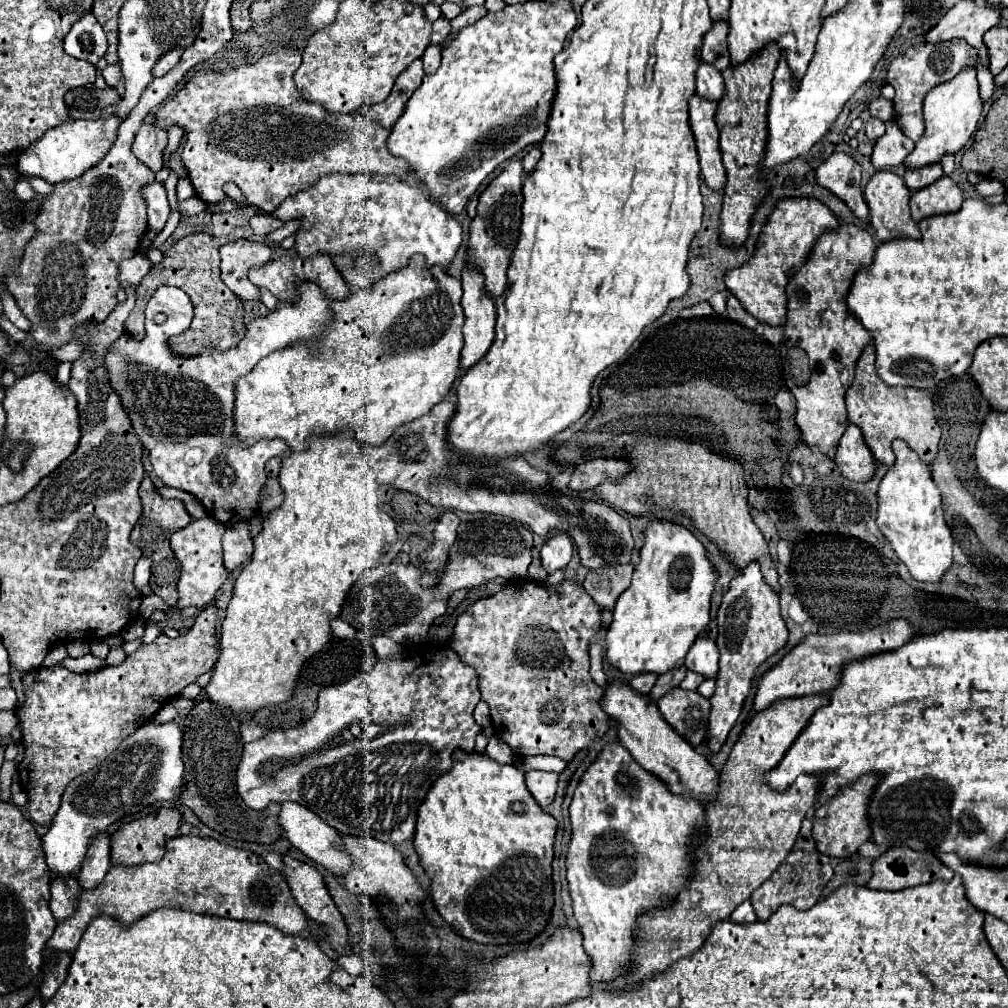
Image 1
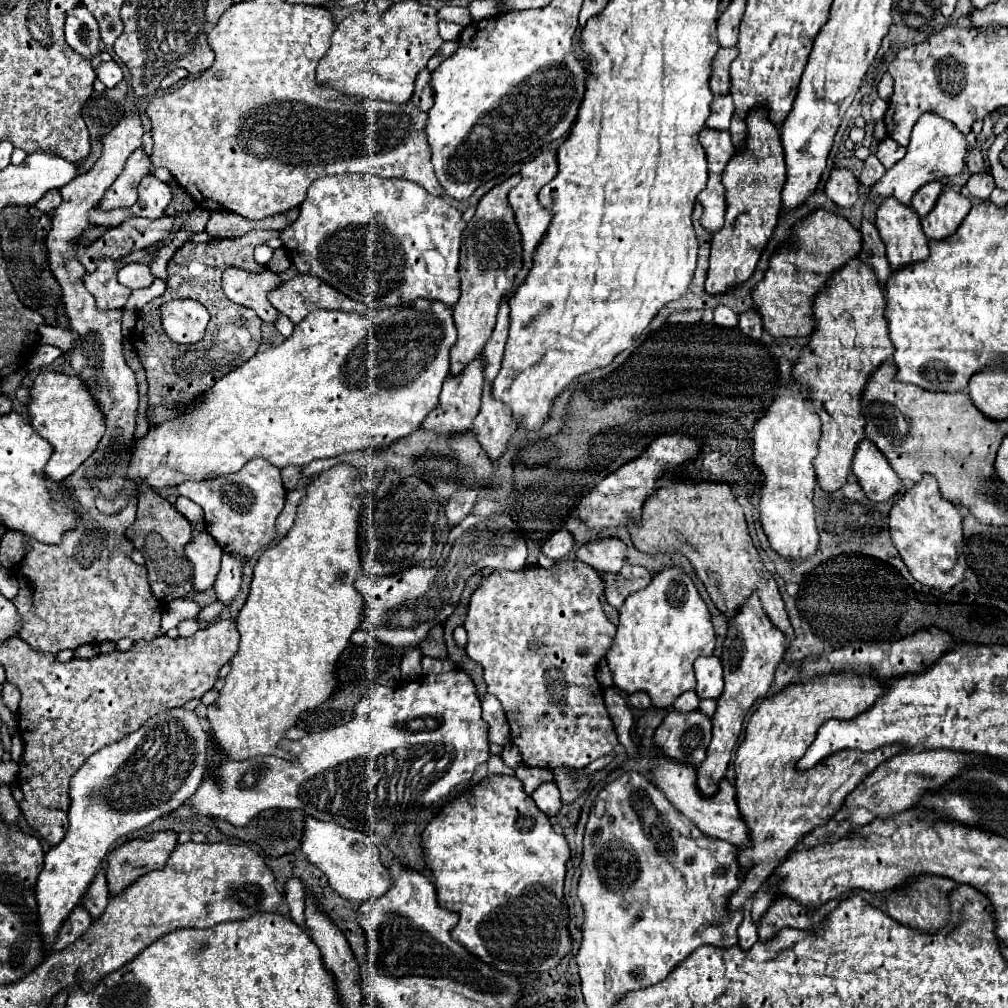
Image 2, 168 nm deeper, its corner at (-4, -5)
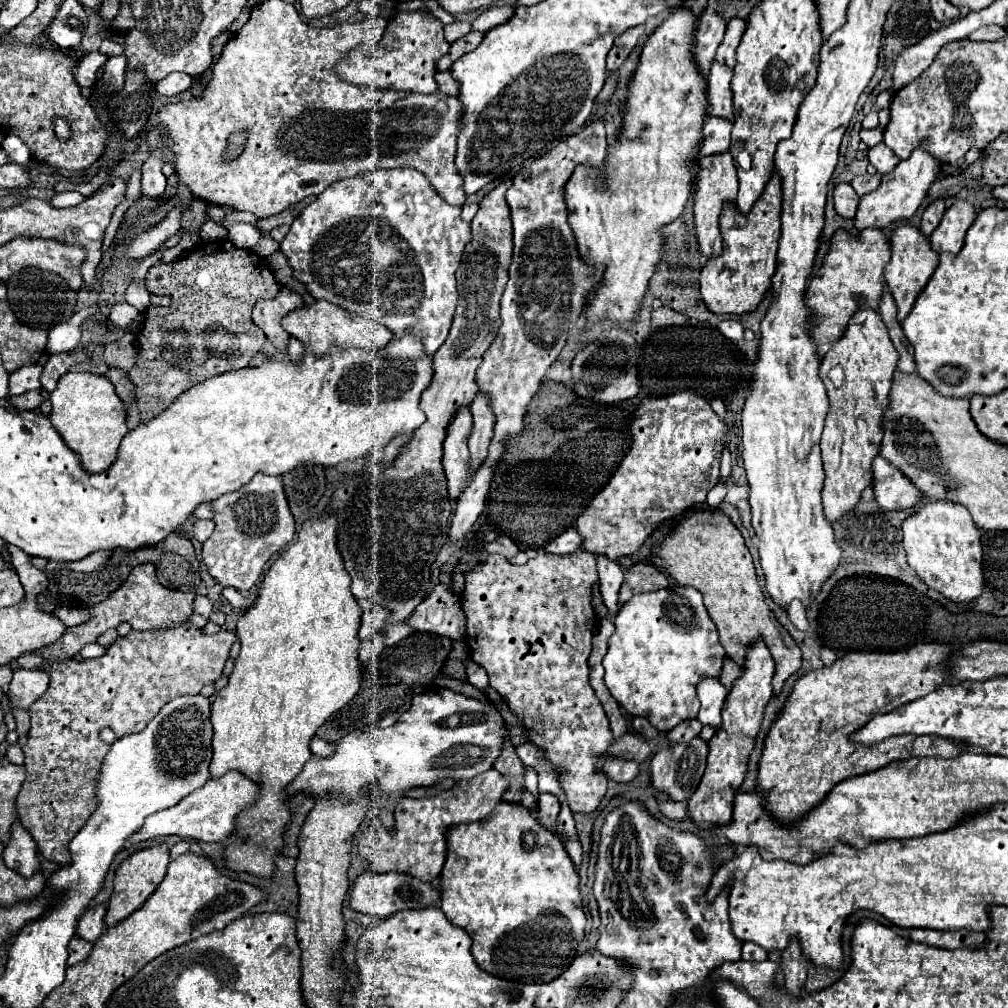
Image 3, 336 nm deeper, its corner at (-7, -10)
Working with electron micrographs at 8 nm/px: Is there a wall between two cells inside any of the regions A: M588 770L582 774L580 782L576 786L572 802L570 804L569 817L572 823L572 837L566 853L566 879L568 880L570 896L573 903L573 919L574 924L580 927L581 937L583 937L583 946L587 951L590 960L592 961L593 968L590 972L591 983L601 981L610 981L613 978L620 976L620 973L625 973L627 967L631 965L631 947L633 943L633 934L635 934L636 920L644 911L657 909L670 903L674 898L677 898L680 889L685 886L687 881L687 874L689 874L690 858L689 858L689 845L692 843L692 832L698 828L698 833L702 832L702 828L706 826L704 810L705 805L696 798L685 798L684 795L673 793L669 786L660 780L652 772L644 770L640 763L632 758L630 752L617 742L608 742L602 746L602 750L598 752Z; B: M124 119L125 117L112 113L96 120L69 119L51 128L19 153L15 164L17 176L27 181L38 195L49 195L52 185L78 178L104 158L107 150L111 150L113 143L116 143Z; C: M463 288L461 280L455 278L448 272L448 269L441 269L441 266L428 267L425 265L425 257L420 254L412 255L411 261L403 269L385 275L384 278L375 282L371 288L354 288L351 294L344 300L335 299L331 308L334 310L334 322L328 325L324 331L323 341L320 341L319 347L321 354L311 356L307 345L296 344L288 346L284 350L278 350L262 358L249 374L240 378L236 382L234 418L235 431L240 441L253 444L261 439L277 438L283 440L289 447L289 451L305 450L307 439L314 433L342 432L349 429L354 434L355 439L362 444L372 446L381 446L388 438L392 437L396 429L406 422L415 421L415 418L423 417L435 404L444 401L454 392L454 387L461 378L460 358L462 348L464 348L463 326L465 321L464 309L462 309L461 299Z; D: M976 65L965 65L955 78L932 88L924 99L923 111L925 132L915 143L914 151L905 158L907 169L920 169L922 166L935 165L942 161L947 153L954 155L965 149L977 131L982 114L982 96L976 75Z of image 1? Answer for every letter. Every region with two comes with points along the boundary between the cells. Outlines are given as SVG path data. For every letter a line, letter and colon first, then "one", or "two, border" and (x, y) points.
A: one
B: two, border (18, 172), (29, 176), (41, 177), (51, 185)
C: one
D: one

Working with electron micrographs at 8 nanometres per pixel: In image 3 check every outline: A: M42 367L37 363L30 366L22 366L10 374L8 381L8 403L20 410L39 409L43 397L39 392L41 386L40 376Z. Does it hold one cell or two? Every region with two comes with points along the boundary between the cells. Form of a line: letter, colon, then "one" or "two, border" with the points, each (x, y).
A: two, border (38, 390), (32, 389), (9, 397)

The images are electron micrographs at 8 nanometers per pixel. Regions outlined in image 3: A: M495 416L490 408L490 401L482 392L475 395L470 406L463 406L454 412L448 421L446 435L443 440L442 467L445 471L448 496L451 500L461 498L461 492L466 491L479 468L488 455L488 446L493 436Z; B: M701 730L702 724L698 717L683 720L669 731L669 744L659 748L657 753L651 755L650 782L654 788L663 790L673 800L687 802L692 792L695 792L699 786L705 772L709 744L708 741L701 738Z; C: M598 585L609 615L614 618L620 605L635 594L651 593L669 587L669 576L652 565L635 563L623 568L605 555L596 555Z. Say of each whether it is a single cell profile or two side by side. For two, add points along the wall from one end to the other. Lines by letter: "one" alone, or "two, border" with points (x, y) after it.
A: two, border (470, 406), (473, 423), (467, 440), (467, 476), (461, 491)
B: two, border (699, 735), (695, 735), (686, 741), (669, 743)
C: two, border (624, 568), (623, 580), (617, 597), (619, 605)

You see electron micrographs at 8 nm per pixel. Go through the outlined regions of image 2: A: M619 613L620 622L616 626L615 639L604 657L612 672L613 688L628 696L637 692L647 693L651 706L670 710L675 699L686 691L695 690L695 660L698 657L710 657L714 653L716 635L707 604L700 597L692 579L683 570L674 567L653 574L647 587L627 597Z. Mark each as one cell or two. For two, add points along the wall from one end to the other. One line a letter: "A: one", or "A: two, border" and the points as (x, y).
A: one

